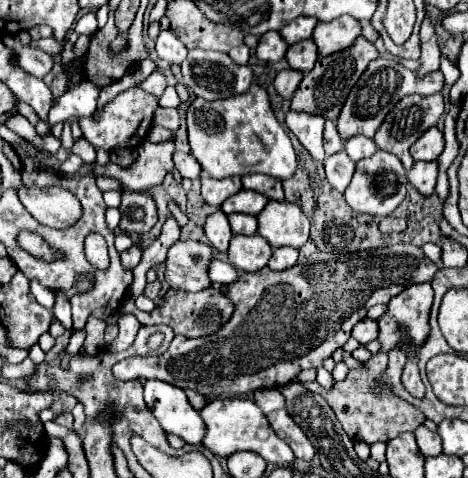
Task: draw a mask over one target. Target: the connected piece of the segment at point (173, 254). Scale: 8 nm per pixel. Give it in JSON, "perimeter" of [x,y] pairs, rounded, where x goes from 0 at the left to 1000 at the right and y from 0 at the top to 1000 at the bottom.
{"perimeter":[[[410,502],[376,506],[372,515],[363,515],[359,536],[355,536],[355,590],[359,590],[359,598],[363,603],[393,603],[406,611],[423,611],[432,603],[444,603],[449,586],[444,586],[440,565],[444,565],[449,540],[453,540],[453,519],[444,510],[410,506]]]}

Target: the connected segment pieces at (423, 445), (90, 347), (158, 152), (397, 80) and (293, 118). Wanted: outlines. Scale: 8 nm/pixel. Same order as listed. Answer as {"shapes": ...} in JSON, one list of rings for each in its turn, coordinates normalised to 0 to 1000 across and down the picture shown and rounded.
{"shapes":[[[[910,891],[889,895],[889,921],[893,921],[893,937],[906,954],[940,954],[944,950],[944,921],[932,904],[919,904]]],[[[192,661],[188,665],[188,678],[184,678],[184,711],[179,711],[179,724],[175,724],[175,736],[188,736],[188,741],[201,741],[209,732],[222,728],[222,686],[226,686],[226,674],[214,669],[214,665],[201,665]]],[[[350,293],[338,305],[299,305],[299,326],[282,347],[261,351],[239,339],[231,347],[201,343],[201,360],[205,368],[252,372],[265,393],[299,402],[346,385],[350,368],[368,360],[368,318],[372,293]]],[[[803,121],[786,134],[782,151],[769,159],[765,176],[748,188],[739,218],[722,243],[722,276],[735,293],[761,285],[761,280],[778,280],[786,289],[795,289],[803,280],[803,272],[812,268],[812,259],[821,255],[821,243],[842,226],[842,218],[850,209],[859,209],[872,197],[927,197],[940,192],[949,180],[949,159],[940,146],[919,151],[906,163],[893,163],[880,146],[863,142],[850,126],[842,121]]],[[[615,234],[611,238],[611,264],[620,276],[641,293],[641,301],[662,318],[671,335],[692,335],[692,310],[688,310],[688,272],[692,272],[692,247],[650,234]]]]}

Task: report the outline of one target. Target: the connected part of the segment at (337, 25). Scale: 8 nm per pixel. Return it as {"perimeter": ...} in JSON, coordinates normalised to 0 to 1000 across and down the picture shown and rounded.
{"perimeter":[[[726,33],[709,46],[679,46],[667,84],[684,117],[701,117],[744,100],[769,75],[769,46],[752,33]]]}

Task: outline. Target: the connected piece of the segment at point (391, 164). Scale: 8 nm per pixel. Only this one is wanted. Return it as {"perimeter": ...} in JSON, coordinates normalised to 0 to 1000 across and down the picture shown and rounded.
{"perimeter":[[[808,314],[799,326],[761,339],[761,360],[748,389],[735,402],[735,414],[748,427],[748,435],[756,435],[761,444],[816,456],[816,452],[833,452],[846,439],[846,431],[863,418],[868,385],[872,372],[859,339],[842,322]]]}

